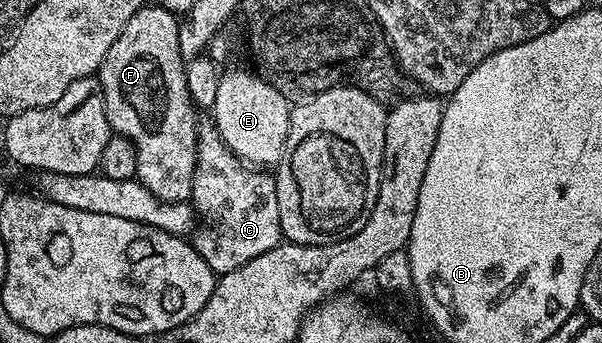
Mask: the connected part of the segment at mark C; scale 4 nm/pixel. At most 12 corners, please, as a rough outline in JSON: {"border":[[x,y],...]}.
{"border":[[198,127],[191,243],[214,274],[282,243],[277,181]]}

